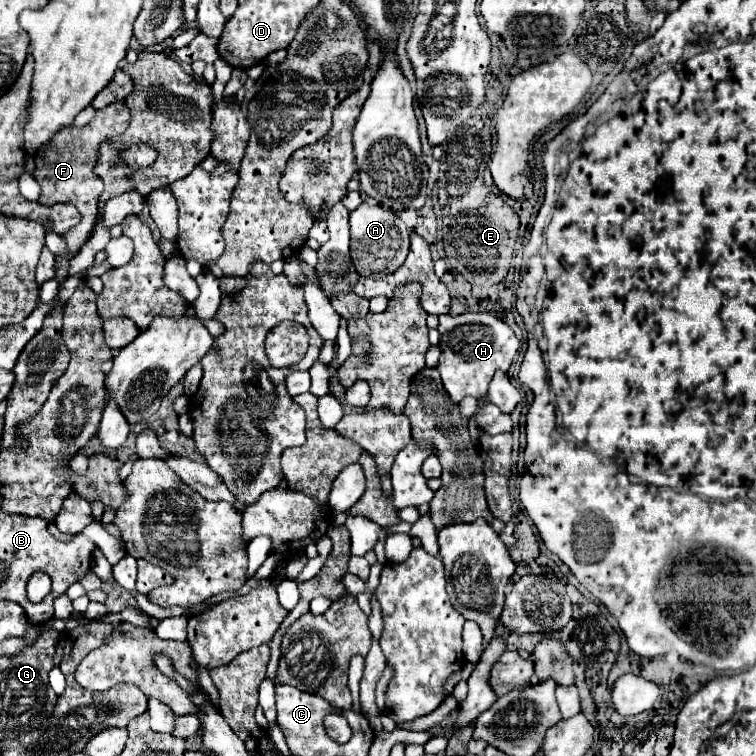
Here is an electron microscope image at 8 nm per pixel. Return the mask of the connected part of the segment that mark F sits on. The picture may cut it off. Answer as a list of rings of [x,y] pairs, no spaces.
[[[110,104],[104,110],[96,110],[96,116],[90,124],[86,124],[84,128],[64,128],[60,130],[52,142],[48,146],[44,146],[36,156],[36,172],[34,178],[38,180],[38,184],[42,186],[42,194],[38,198],[40,204],[54,204],[54,202],[68,202],[74,204],[78,208],[78,212],[82,214],[82,222],[70,230],[68,234],[64,234],[66,244],[70,250],[80,250],[80,246],[88,240],[90,230],[94,226],[94,218],[96,218],[96,210],[98,210],[98,198],[104,190],[102,180],[98,180],[98,176],[92,174],[94,166],[96,166],[96,156],[98,156],[98,148],[100,142],[104,142],[110,136],[122,134],[128,128],[128,120],[130,120],[130,112],[124,104]]]

